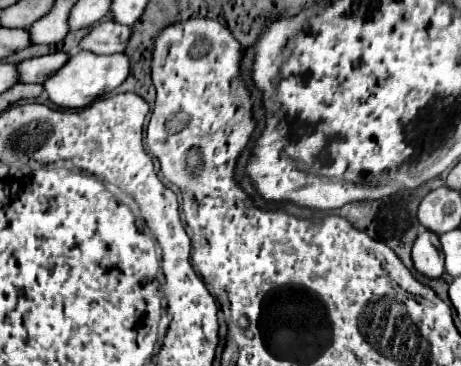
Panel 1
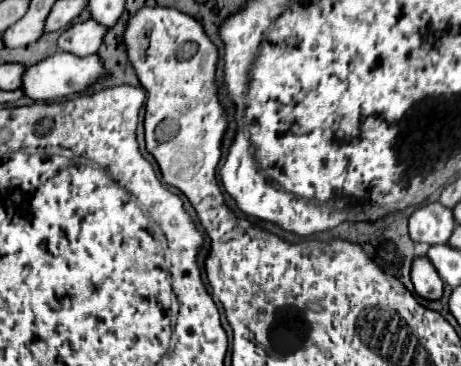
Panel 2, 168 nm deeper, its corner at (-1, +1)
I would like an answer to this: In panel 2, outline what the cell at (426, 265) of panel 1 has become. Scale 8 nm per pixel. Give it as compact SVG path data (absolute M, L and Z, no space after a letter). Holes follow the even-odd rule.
M417 256L413 260L413 268L411 268L411 280L415 286L415 292L423 298L429 300L437 300L443 294L443 282L435 270L433 264L429 264L429 256Z

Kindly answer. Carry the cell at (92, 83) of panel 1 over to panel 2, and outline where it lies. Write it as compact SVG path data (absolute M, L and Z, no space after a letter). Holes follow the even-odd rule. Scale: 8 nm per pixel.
M55 52L47 60L27 68L21 88L23 88L25 96L29 96L33 100L53 102L53 100L61 100L61 98L69 98L69 96L85 92L89 86L99 82L103 76L105 76L105 66L97 54L81 58L71 52Z

